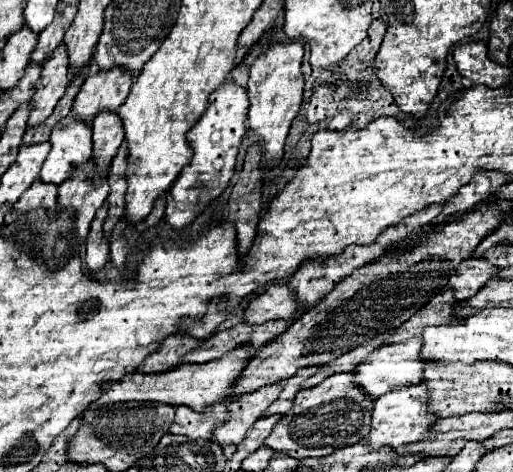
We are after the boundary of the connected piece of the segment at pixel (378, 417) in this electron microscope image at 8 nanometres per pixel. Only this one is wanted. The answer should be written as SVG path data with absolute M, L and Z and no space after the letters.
M425 383L417 387L393 389L381 395L379 399L375 399L371 433L367 435L367 441L373 449L379 449L383 445L391 445L391 447L409 445L413 441L421 441L421 437L429 437L429 433L433 433L433 425L437 423L437 419L439 417L429 411L429 393Z

